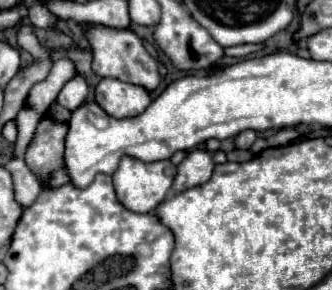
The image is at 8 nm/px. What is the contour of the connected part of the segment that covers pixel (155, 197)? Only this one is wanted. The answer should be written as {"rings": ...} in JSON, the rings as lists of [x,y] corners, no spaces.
{"rings":[[[123,156],[119,162],[117,172],[113,174],[113,184],[115,184],[115,192],[117,198],[123,202],[125,208],[139,212],[139,214],[147,214],[155,210],[155,204],[161,204],[169,192],[169,188],[173,186],[175,180],[175,164],[171,160],[159,160],[159,162],[141,162],[129,156]]]}

